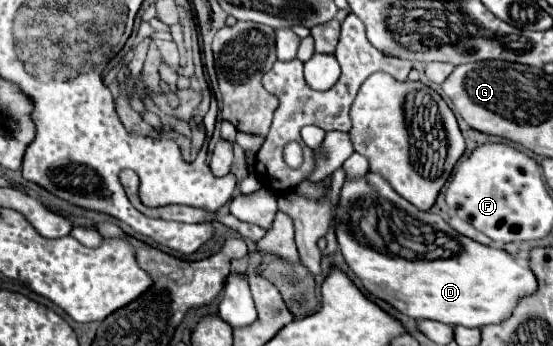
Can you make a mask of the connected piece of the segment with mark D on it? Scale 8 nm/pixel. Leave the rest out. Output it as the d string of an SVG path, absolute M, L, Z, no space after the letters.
M365 174L361 178L345 180L339 202L333 208L333 228L345 262L363 282L365 290L401 314L417 320L427 318L449 326L461 324L467 328L481 328L509 318L517 302L525 294L533 294L537 290L537 278L525 262L509 256L501 248L483 246L467 236L461 236L433 212L417 210L379 174Z

